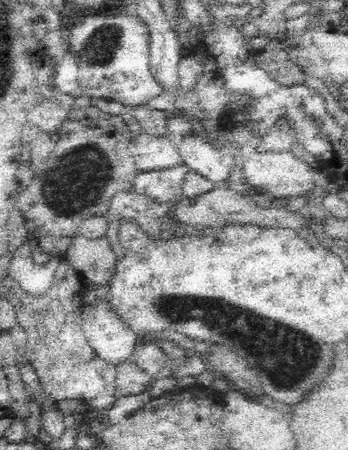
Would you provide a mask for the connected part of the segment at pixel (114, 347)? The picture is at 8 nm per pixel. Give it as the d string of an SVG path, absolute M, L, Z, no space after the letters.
M107 298L84 306L81 325L96 355L112 363L130 358L139 341L138 332L132 330Z

